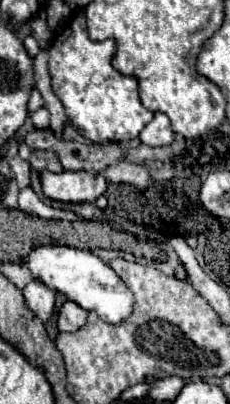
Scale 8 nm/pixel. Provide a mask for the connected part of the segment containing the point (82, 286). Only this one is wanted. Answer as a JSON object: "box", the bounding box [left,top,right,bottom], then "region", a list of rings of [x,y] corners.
{"box":[19,245,133,325],"region":[[[41,245],[35,247],[27,257],[23,257],[19,265],[23,269],[29,269],[33,279],[41,281],[45,287],[63,293],[69,301],[77,303],[85,311],[95,311],[107,323],[117,325],[133,311],[131,291],[115,275],[115,271],[99,257],[91,255],[91,251],[61,245]]]}

